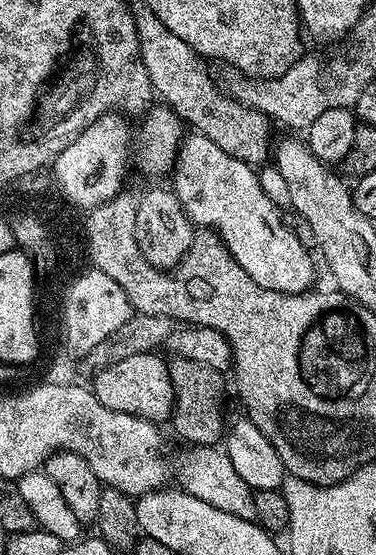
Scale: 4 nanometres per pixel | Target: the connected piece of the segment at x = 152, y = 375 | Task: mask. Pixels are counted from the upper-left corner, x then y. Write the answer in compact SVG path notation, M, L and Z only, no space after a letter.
M151 352L125 357L124 360L108 364L103 370L97 371L92 383L96 400L100 400L104 408L128 412L128 416L140 416L150 422L165 423L165 418L167 421L174 413L174 389L167 359L157 356L157 353Z

